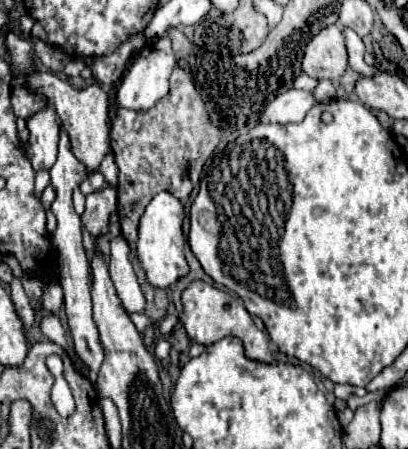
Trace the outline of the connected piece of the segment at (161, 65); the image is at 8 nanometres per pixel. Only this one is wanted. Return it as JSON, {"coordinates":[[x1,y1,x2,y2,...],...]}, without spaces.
{"coordinates":[[159,37,155,41,145,43,145,47,135,55,131,67,121,79,121,85,117,89,117,105,131,109,131,111,145,111,153,107,159,99,163,99,169,91,169,75,175,67,175,55,171,49,171,39,169,37]]}

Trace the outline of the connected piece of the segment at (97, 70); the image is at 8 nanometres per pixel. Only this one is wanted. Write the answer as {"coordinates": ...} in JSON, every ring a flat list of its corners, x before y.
{"coordinates":[[135,35,133,39,125,41,113,55,95,57,95,59,89,63,89,69,91,69,93,77,95,77,101,85,115,85,115,83,121,79,129,57,139,49,137,43,143,43,143,41,145,41,143,35]]}

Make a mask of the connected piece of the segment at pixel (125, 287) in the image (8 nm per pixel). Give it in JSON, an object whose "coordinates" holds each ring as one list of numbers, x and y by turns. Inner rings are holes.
{"coordinates":[[119,235,111,241,111,255,109,255,109,275,115,287,115,293,121,301,121,307,127,315,143,313,145,311,145,297,137,283,137,277,131,267,129,259,129,245]]}

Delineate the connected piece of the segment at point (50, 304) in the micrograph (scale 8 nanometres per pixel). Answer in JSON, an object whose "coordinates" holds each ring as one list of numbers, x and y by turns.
{"coordinates":[[53,283,53,287,45,289,45,293,43,293,43,309,55,313,61,305,63,305,63,291,61,291,61,285,59,285,59,283]]}

